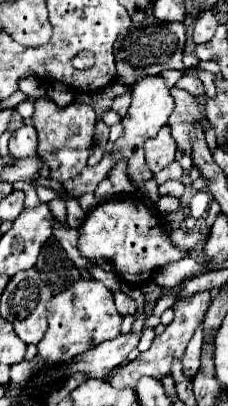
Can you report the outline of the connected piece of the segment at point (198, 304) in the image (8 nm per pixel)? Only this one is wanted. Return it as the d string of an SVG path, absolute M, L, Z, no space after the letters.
M197 292L189 298L183 298L179 300L175 306L173 306L173 312L175 312L175 320L165 328L165 332L161 336L157 336L151 344L151 348L143 354L139 354L139 358L135 362L129 362L127 366L119 366L117 368L117 374L109 378L109 384L115 386L115 388L135 388L139 378L141 376L151 376L151 378L157 378L157 380L163 380L165 376L171 376L171 364L173 360L181 360L183 354L185 354L185 348L189 344L189 340L193 338L195 330L199 328L207 308L211 304L211 296L209 292Z

